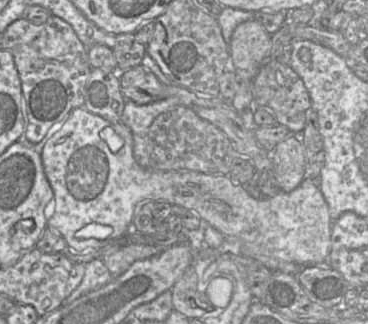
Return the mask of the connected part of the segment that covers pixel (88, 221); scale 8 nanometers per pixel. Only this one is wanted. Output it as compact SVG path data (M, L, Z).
M84 107L73 109L59 125L52 126L40 154L44 172L54 193L55 212L47 226L58 232L75 253L99 250L111 240L132 230L135 208L144 200L167 201L193 211L224 236L236 236L269 252L269 256L297 265L323 265L331 248L333 221L319 187L319 179L307 178L293 191L280 191L271 198L255 199L229 175L212 175L191 170L159 171L142 168L133 154L133 137L122 122L111 123Z

